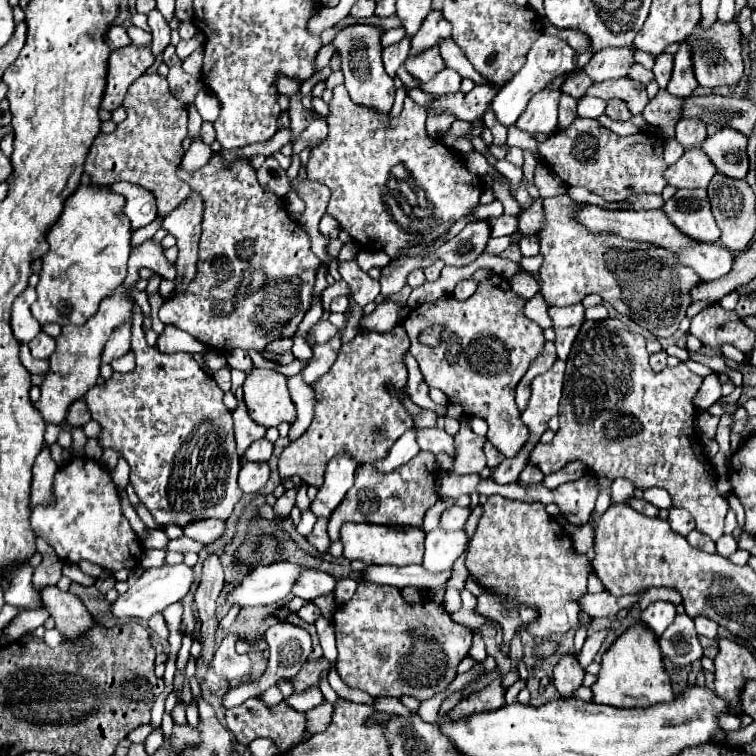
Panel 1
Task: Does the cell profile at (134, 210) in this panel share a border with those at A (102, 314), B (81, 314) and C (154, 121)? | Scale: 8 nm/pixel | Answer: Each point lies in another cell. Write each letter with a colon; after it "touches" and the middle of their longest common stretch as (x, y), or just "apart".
A: apart
B: touches (123, 207)
C: touches (140, 187)

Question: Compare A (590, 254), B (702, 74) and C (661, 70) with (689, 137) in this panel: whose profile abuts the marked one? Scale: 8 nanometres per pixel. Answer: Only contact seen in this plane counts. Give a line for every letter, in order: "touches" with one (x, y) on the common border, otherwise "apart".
A: apart
B: apart
C: apart

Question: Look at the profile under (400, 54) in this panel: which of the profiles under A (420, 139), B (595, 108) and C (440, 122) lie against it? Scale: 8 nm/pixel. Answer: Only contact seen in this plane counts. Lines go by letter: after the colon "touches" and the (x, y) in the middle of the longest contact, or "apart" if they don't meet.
A: apart
B: apart
C: apart

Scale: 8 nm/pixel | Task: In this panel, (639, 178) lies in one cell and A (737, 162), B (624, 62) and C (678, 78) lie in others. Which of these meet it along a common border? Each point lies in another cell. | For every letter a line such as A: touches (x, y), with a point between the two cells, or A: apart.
A: apart
B: apart
C: apart

